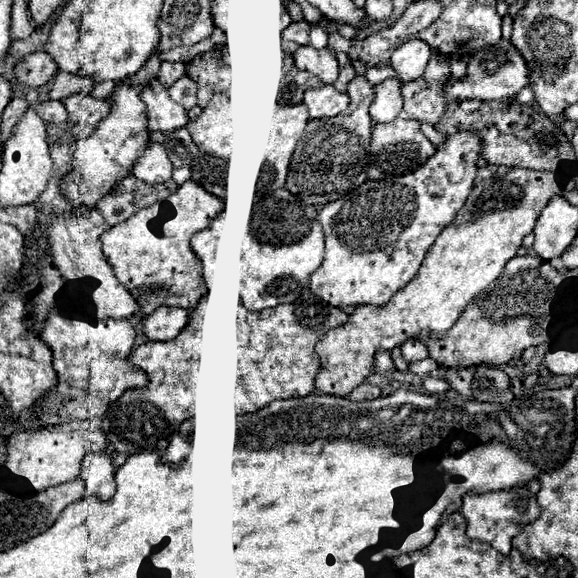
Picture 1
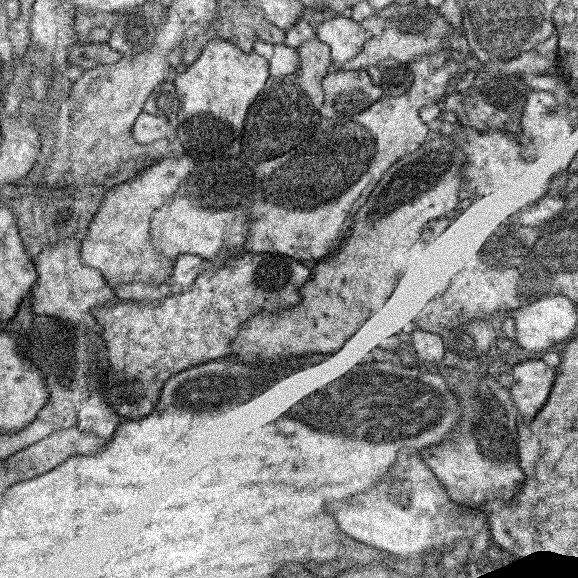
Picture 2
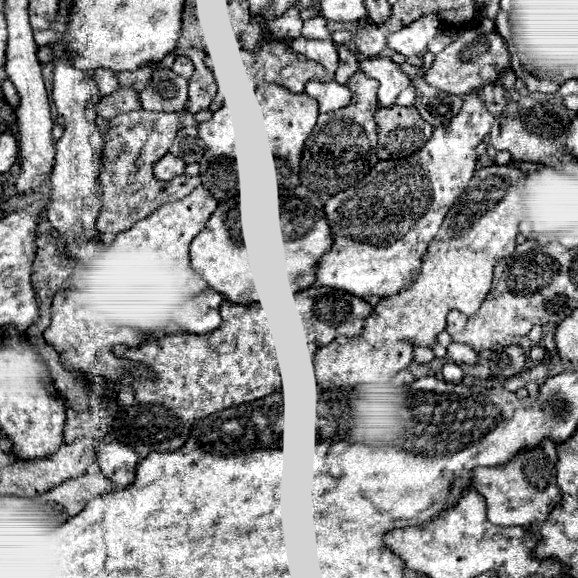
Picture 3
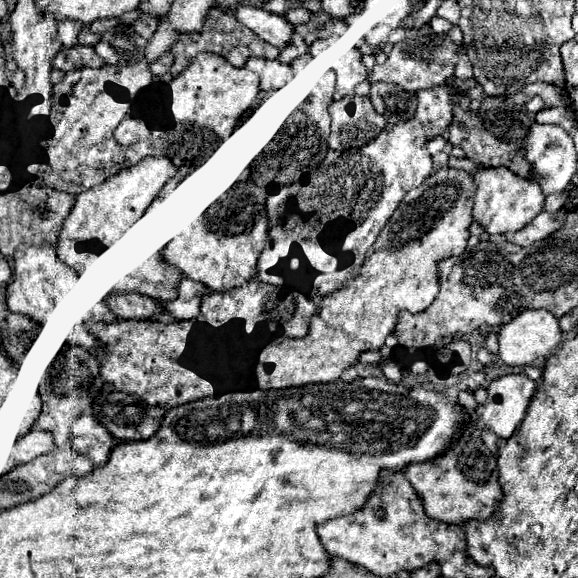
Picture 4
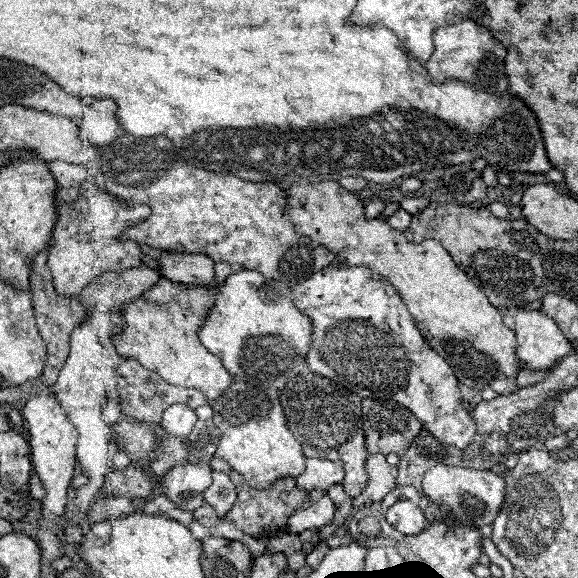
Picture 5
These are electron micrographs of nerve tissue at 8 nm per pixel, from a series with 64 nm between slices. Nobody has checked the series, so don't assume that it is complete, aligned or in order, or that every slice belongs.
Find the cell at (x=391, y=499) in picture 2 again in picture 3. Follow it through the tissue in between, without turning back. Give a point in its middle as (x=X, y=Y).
(x=460, y=545)

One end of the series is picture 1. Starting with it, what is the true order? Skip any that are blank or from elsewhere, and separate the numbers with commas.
1, 5, 3, 4, 2

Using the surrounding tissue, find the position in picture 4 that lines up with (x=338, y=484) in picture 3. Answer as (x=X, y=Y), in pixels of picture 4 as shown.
(x=282, y=479)

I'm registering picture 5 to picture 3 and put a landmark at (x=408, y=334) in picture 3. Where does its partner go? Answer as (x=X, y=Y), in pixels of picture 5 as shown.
(x=367, y=227)

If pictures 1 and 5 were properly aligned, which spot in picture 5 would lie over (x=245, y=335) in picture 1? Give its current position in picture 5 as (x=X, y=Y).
(x=225, y=248)

